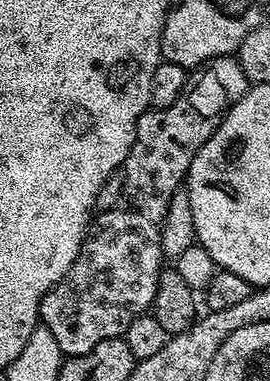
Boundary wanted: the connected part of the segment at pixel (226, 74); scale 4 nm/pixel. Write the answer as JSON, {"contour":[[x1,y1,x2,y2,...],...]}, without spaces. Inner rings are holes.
{"contour":[[234,55,212,57,201,67,189,72,184,93,180,93,180,97,172,101,172,105,147,109,138,118,134,144,120,168,123,175,120,201,116,202,114,208,101,212,91,222,76,261,72,261,68,273,64,273,64,277,44,296,40,305,41,326,48,328,52,337,56,337,56,345,60,345,63,356,83,355,96,349,100,341,125,336,128,325,132,325,136,317,151,310,158,278,164,270,160,237,162,222,168,213,168,201,172,201,172,193,176,193,183,186,196,153,204,145,204,141,212,137,230,104,246,94,251,86]]}

